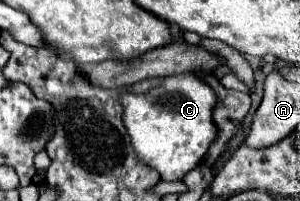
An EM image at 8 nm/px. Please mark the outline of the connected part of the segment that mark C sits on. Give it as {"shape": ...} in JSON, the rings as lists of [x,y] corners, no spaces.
{"shape":[[[193,73],[171,75],[147,95],[119,95],[119,99],[125,107],[123,121],[131,135],[133,149],[139,159],[155,167],[165,181],[181,181],[183,175],[201,161],[217,135],[211,117],[217,99],[215,91]]]}

